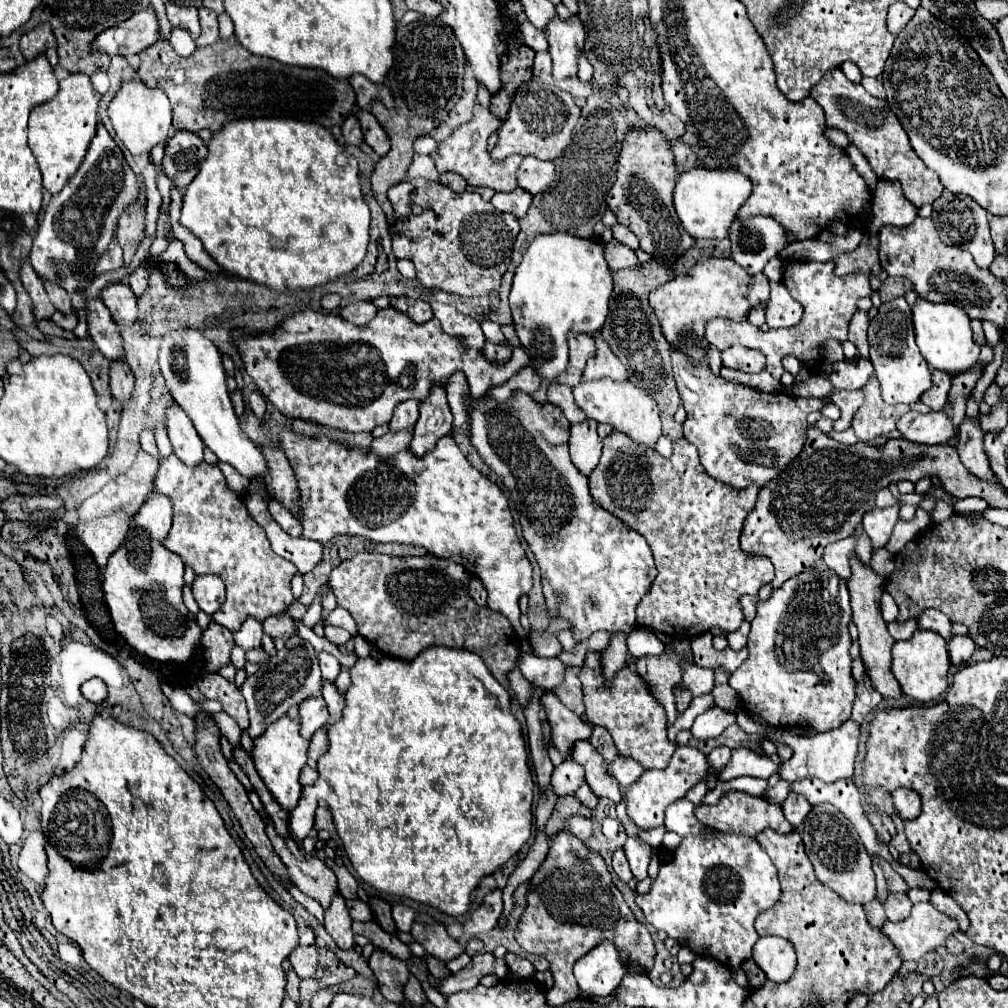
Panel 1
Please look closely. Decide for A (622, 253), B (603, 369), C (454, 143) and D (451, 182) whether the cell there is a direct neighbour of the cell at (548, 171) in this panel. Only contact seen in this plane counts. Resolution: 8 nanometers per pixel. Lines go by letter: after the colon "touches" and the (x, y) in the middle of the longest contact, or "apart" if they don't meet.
A: apart
B: apart
C: touches (516, 172)
D: apart

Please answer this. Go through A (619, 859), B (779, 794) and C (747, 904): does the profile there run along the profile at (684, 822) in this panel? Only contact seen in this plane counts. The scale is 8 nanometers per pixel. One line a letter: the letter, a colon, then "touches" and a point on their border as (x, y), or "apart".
A: apart
B: apart
C: touches (699, 834)

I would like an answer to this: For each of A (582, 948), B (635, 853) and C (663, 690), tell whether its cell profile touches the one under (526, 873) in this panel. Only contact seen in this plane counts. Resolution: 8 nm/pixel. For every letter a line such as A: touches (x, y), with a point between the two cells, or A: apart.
A: touches (542, 862)
B: apart
C: apart

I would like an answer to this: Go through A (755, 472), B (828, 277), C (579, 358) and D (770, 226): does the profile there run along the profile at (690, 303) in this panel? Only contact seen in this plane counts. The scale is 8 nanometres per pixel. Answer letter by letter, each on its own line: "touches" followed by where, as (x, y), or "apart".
A: touches (686, 355)
B: touches (718, 317)
C: apart
D: touches (743, 267)

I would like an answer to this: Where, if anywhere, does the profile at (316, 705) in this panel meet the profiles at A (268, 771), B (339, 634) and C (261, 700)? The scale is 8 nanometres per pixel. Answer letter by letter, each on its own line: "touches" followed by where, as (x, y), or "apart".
A: touches (300, 732)
B: apart
C: touches (309, 697)

